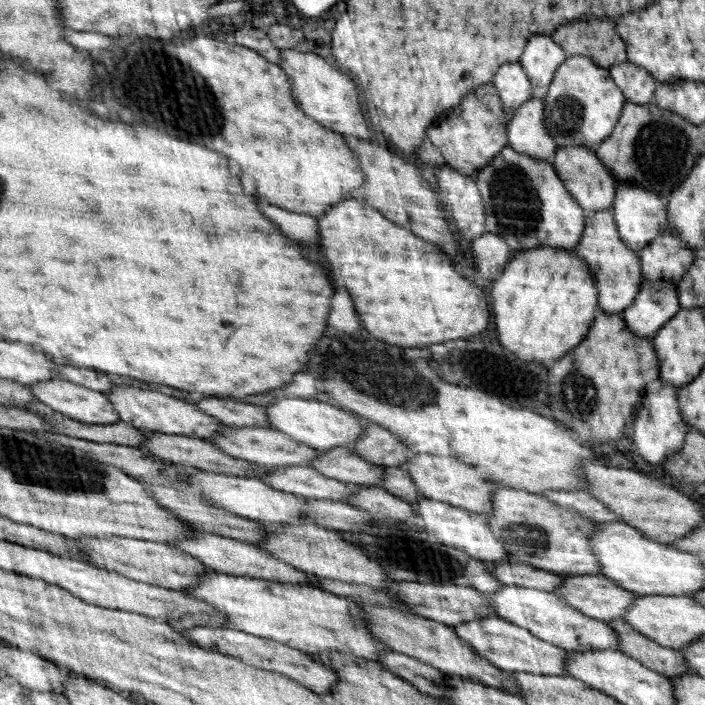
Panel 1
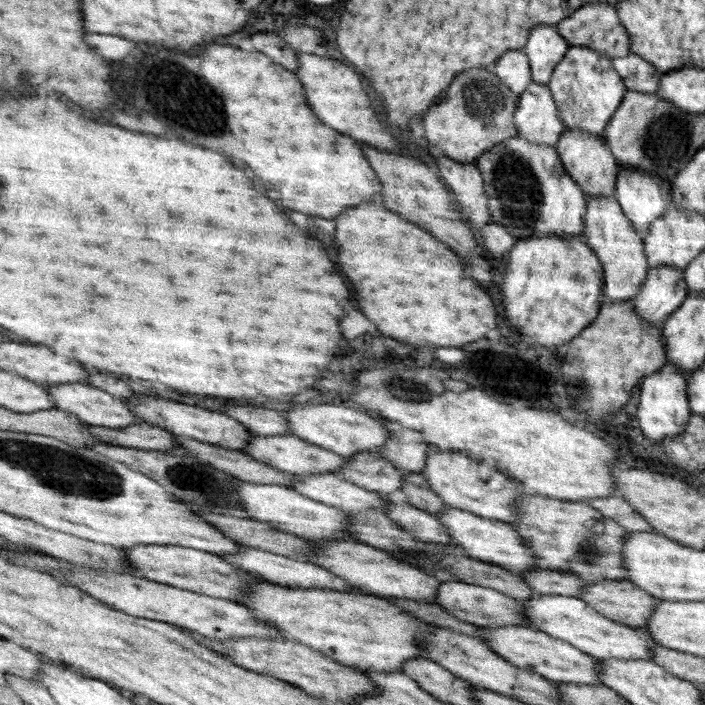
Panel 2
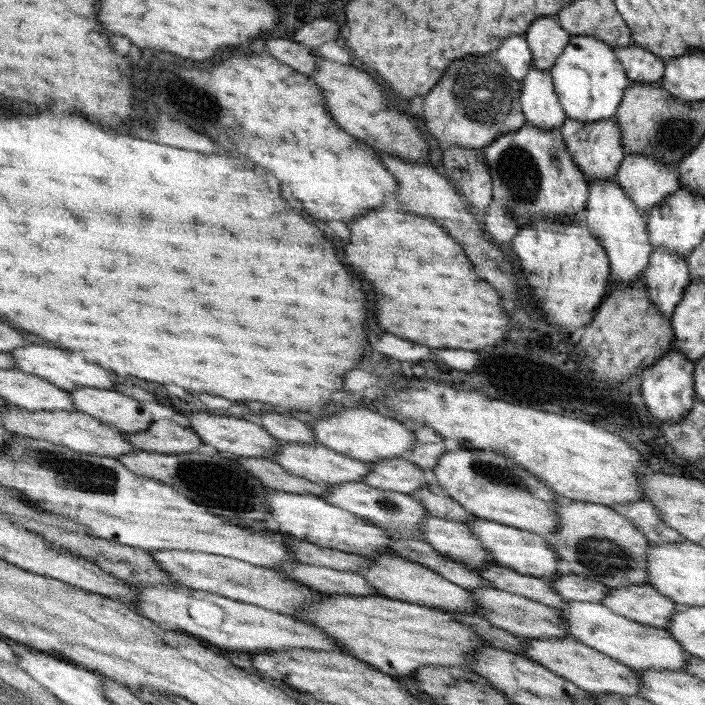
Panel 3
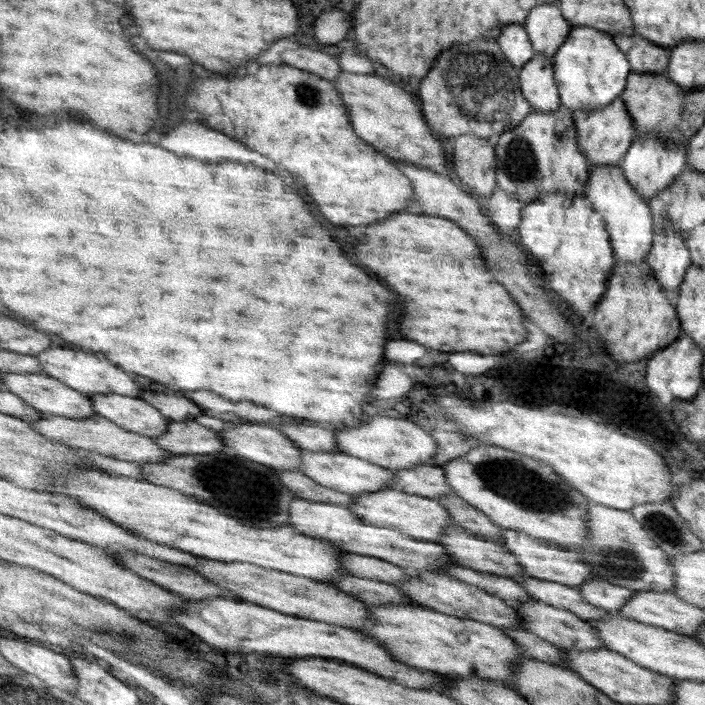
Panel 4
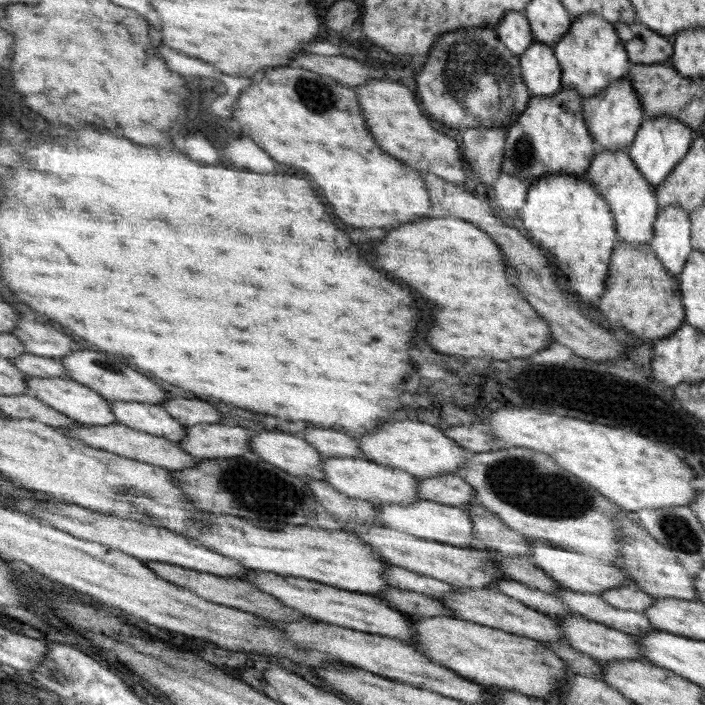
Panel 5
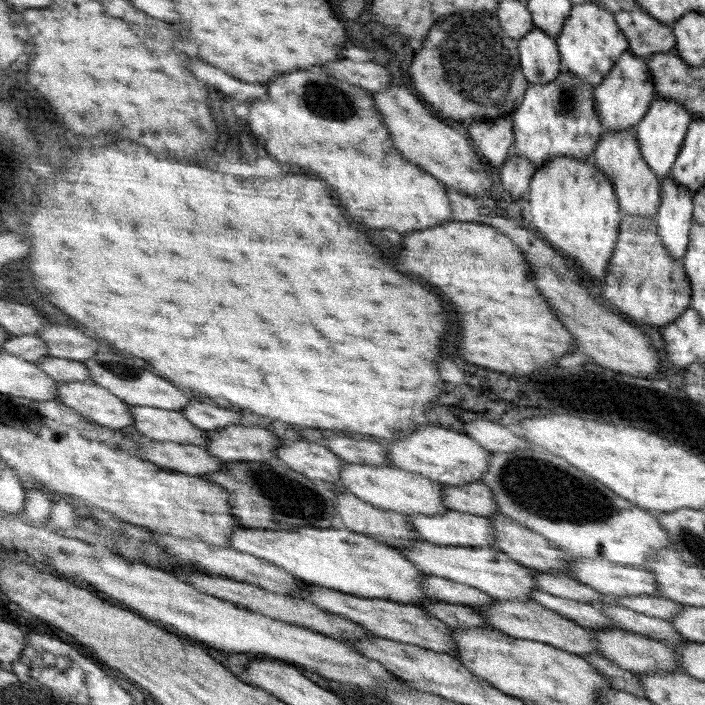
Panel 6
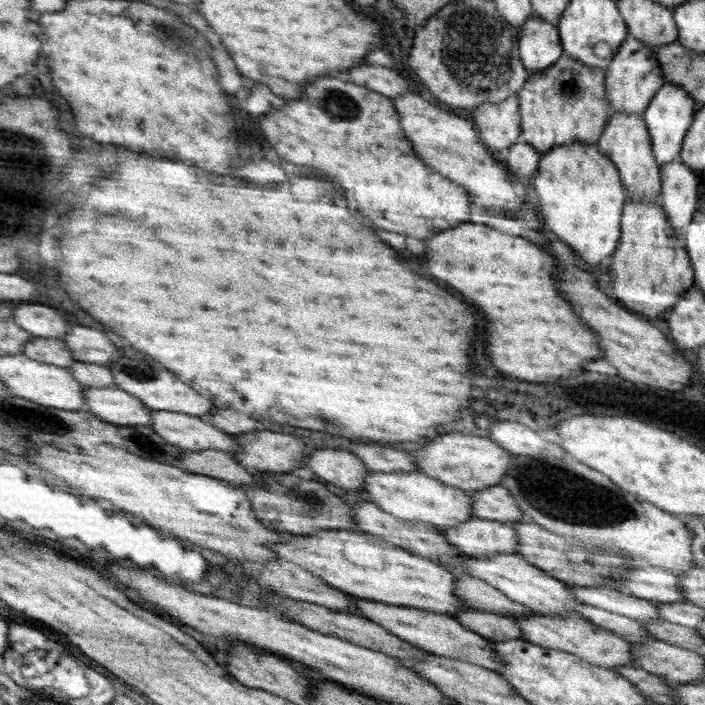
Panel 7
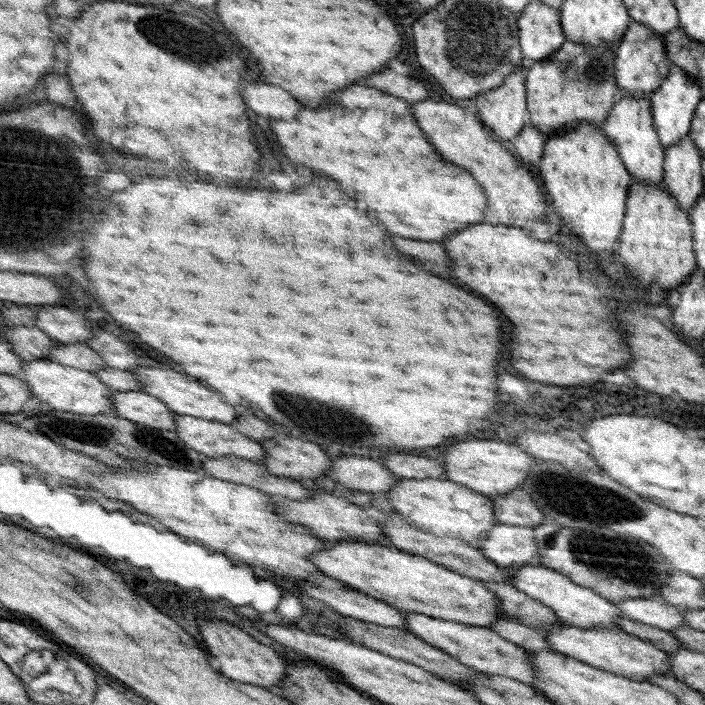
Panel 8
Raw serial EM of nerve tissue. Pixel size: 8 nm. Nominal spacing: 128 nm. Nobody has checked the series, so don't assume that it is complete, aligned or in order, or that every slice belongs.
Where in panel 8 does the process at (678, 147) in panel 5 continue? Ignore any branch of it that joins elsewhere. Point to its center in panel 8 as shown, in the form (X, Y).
(674, 106)

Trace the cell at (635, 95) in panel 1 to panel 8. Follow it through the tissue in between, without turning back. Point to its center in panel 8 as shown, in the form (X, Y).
(649, 5)

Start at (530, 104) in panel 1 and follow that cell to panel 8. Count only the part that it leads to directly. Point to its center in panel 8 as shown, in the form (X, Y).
(541, 34)

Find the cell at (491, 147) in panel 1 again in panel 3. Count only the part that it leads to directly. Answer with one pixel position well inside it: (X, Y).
(479, 102)

